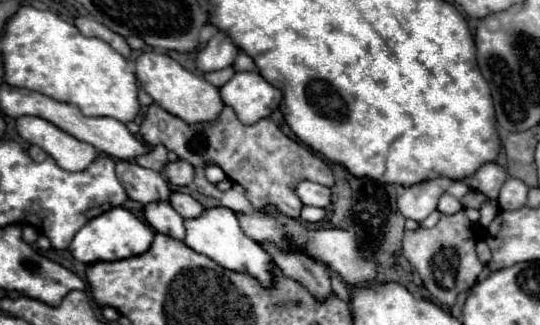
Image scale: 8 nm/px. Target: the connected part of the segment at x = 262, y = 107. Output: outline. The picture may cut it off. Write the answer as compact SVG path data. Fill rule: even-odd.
M237 72L221 86L221 100L235 110L243 124L255 124L279 108L283 94L259 72Z

